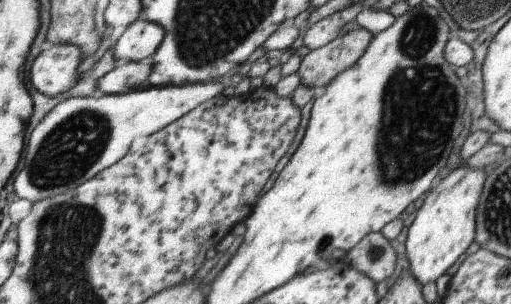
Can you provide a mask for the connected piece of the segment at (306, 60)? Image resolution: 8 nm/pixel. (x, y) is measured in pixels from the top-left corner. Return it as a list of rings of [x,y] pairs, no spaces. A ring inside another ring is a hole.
[[[358,26],[350,29],[346,34],[338,35],[334,41],[330,41],[324,47],[310,50],[310,53],[302,58],[298,70],[301,85],[314,88],[328,85],[329,81],[332,81],[336,75],[340,75],[342,71],[352,67],[362,57],[362,53],[366,51],[373,36],[366,28]]]

